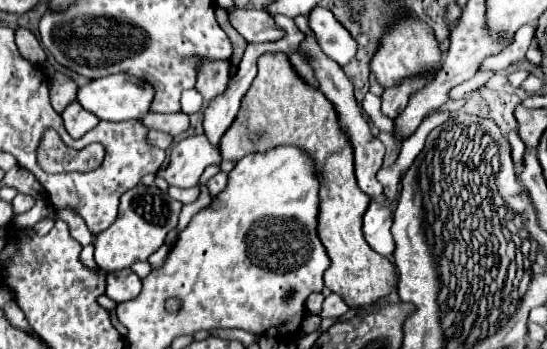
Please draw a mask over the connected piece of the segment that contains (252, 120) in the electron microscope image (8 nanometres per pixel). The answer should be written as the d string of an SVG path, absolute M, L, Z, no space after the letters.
M265 53L259 61L259 73L253 79L249 91L241 99L241 109L233 121L233 125L225 131L219 151L223 159L239 161L241 157L257 151L267 151L279 145L297 145L309 151L317 161L317 173L319 173L319 237L327 249L327 255L331 257L331 267L325 273L325 285L343 297L343 301L349 307L363 309L375 305L379 299L387 297L393 287L397 285L397 275L393 271L393 265L387 257L375 253L369 243L363 237L363 215L369 205L369 197L359 189L353 173L353 145L349 145L349 137L345 137L345 131L341 129L341 123L337 121L337 113L333 109L333 103L313 85L303 81L303 77L291 67L289 55L285 53Z

